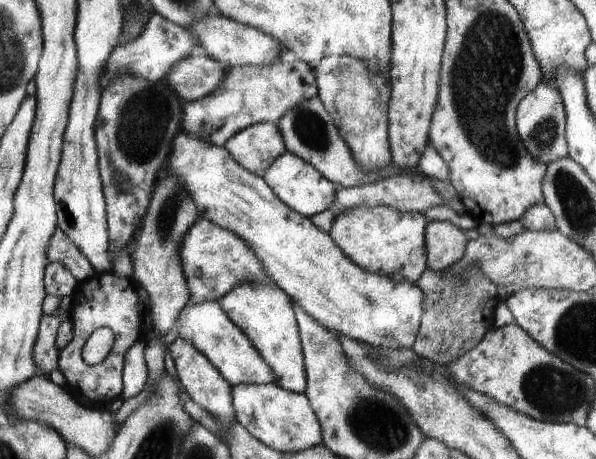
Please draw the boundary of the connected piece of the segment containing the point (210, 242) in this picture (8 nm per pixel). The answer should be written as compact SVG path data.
M202 217L196 219L188 232L185 232L183 244L179 246L179 261L190 291L188 307L204 301L217 301L244 281L266 281L276 285L266 274L258 257L241 238Z

